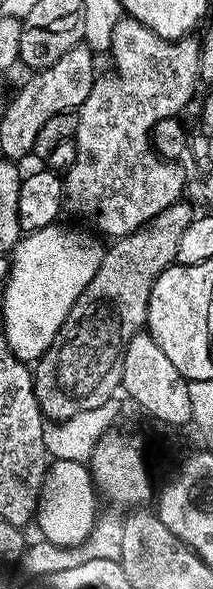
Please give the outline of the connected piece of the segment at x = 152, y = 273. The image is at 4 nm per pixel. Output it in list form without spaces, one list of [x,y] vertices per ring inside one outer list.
[[[183,199],[174,205],[169,205],[164,211],[160,211],[160,215],[156,215],[143,225],[141,229],[136,230],[135,233],[130,233],[127,237],[119,237],[113,242],[114,245],[105,250],[102,254],[102,262],[100,263],[100,271],[96,271],[96,275],[92,275],[92,283],[88,283],[88,287],[84,287],[84,291],[80,291],[80,299],[76,299],[76,303],[72,303],[72,311],[68,311],[68,319],[64,319],[64,323],[60,327],[60,331],[56,335],[56,339],[52,339],[52,347],[48,347],[48,351],[44,351],[44,355],[38,358],[36,364],[33,366],[32,372],[34,374],[34,394],[38,400],[38,406],[41,407],[43,414],[51,422],[57,423],[65,421],[67,417],[76,415],[80,411],[92,411],[93,409],[101,409],[109,406],[110,396],[115,392],[119,392],[122,383],[122,368],[124,367],[124,351],[128,347],[128,343],[132,339],[132,335],[143,332],[146,324],[146,316],[148,315],[148,299],[152,295],[152,287],[159,277],[169,265],[176,262],[176,246],[180,243],[180,235],[184,235],[184,227],[188,227],[188,223],[192,223],[196,216],[196,209],[189,200]]]

